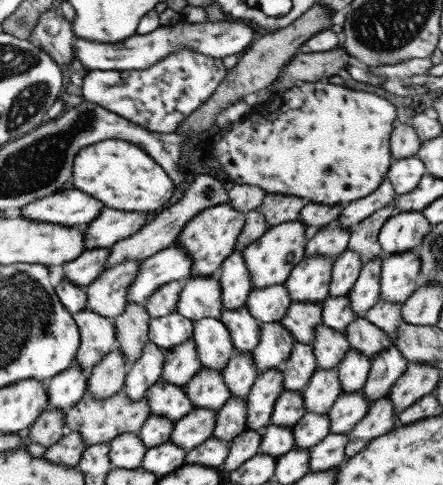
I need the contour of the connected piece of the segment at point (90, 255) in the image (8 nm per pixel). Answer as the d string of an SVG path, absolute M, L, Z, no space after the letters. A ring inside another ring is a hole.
M109 247L84 250L76 259L61 265L61 279L86 288L103 271L107 257L109 257Z

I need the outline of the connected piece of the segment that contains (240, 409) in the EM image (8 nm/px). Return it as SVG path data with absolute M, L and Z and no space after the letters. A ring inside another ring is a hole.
M230 396L221 408L216 410L212 436L229 442L246 428L247 404L243 398Z

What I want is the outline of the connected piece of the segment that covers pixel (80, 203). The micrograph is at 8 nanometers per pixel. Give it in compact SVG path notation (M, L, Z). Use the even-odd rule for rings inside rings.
M69 186L29 202L19 209L22 218L35 222L45 220L49 224L68 227L85 226L95 219L101 210L101 204L95 198Z

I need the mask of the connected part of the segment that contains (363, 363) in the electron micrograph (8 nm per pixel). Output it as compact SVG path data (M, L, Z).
M349 348L335 367L341 392L357 392L362 390L366 381L370 359Z

